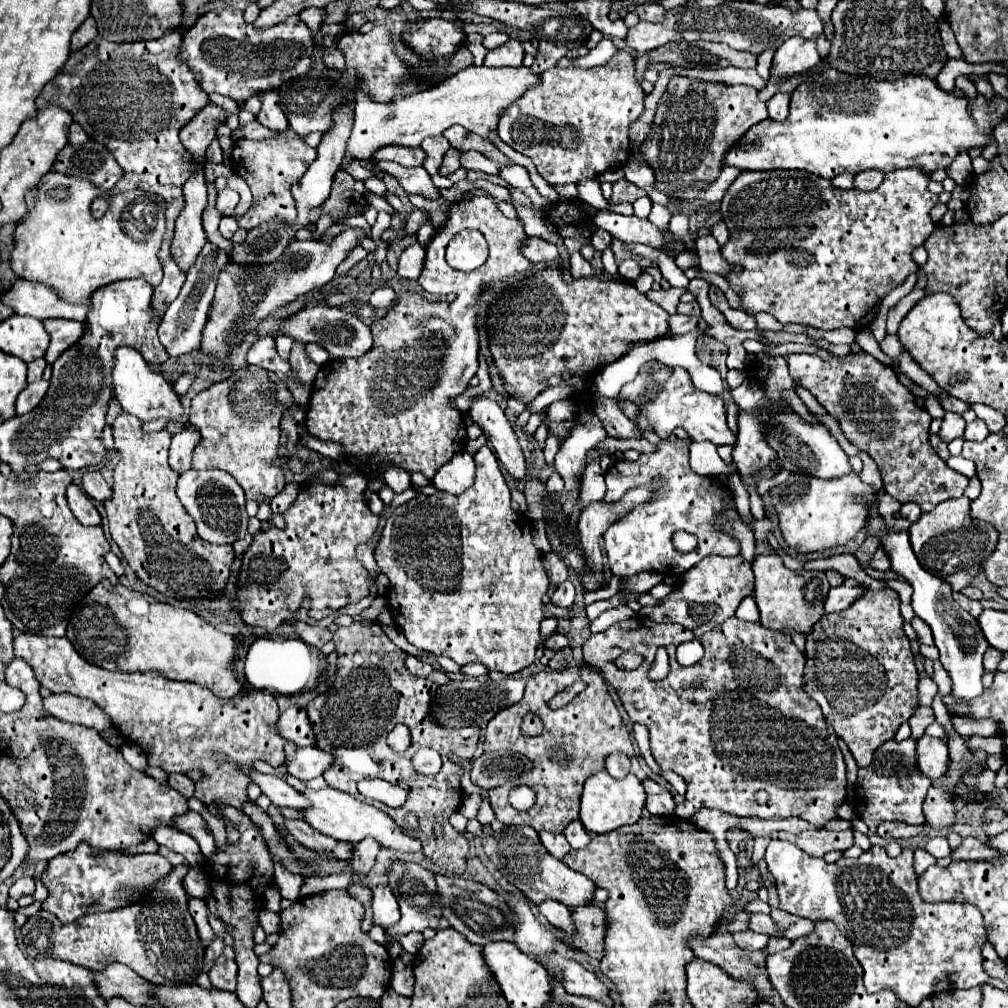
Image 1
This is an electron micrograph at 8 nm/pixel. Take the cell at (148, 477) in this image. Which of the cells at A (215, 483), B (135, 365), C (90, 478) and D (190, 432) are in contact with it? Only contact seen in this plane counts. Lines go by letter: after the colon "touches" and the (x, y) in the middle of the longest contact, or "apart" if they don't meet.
A: touches (193, 518)
B: touches (133, 414)
C: touches (110, 495)
D: touches (168, 457)

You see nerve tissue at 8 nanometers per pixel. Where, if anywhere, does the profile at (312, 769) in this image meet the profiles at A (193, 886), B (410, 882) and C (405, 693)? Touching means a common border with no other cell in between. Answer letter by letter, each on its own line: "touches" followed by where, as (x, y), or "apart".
A: apart
B: apart
C: touches (329, 754)

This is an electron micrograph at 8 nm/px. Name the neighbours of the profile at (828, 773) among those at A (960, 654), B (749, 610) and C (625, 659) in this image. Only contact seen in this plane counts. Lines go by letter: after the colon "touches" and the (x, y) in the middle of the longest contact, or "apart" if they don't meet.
A: apart
B: touches (746, 620)
C: touches (630, 651)

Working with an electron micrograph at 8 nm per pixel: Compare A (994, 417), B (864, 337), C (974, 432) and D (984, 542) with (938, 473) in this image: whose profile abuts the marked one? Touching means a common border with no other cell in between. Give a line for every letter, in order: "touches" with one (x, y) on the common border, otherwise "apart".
A: apart
B: touches (877, 359)
C: apart
D: touches (942, 502)

